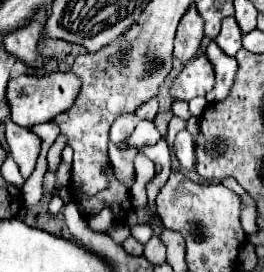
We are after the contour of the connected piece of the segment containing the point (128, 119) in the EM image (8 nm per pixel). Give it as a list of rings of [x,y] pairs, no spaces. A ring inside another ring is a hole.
[[[126,113],[122,117],[118,117],[110,129],[110,141],[116,143],[118,147],[120,145],[128,145],[128,137],[132,135],[136,127],[136,117],[132,113]]]

